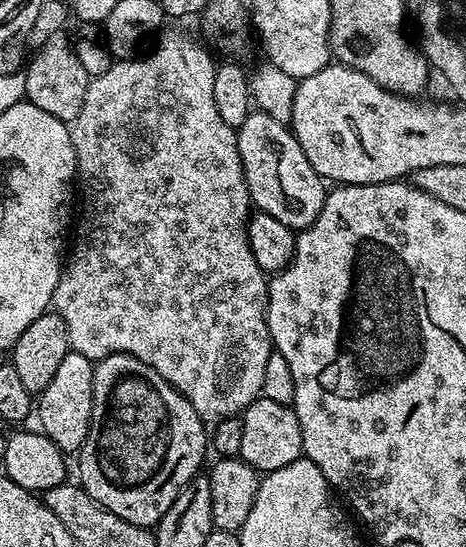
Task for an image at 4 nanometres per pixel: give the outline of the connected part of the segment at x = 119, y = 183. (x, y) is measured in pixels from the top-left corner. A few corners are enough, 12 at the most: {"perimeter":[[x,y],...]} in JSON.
{"perimeter":[[216,61],[90,79],[52,309],[203,422],[262,396],[268,277]]}

